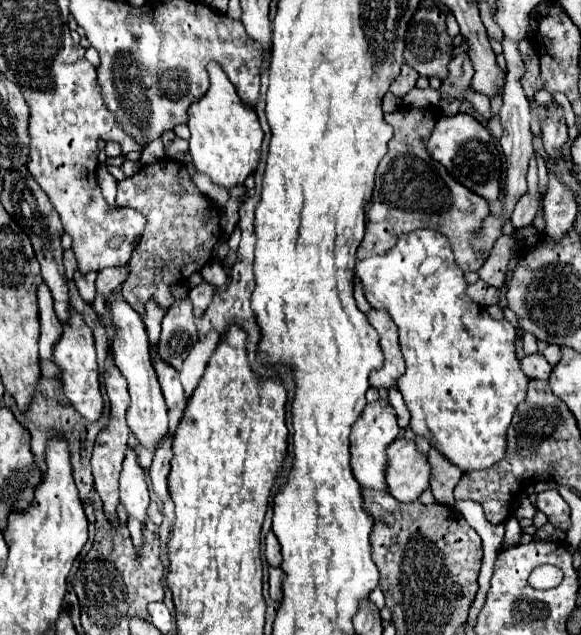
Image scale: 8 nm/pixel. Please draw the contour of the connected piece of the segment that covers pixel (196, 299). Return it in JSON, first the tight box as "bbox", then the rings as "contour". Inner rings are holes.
{"bbox":[189,282,215,318],"contour":[[[205,282],[189,290],[189,300],[193,302],[193,308],[195,308],[195,318],[201,318],[201,316],[203,316],[203,312],[205,312],[207,306],[211,304],[213,292],[215,292],[215,286],[205,284]]]}

